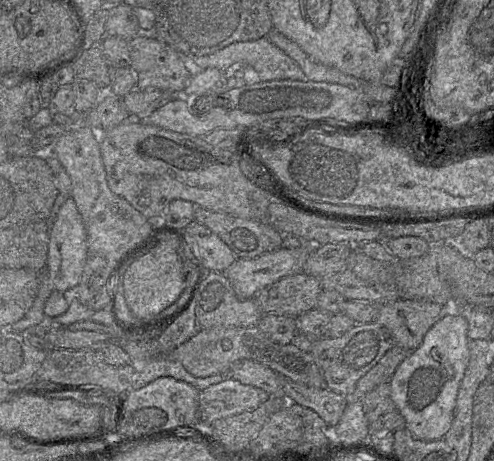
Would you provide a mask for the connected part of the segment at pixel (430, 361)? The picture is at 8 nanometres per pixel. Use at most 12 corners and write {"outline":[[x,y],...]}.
{"outline":[[455,310],[390,380],[405,427],[442,439],[470,354]]}

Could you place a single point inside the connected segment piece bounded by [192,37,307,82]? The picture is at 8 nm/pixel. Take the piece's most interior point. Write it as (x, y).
(270, 63)

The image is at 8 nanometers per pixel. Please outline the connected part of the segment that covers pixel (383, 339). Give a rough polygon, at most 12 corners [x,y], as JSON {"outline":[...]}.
{"outline":[[377,321],[310,351],[327,388],[343,396],[393,346]]}

